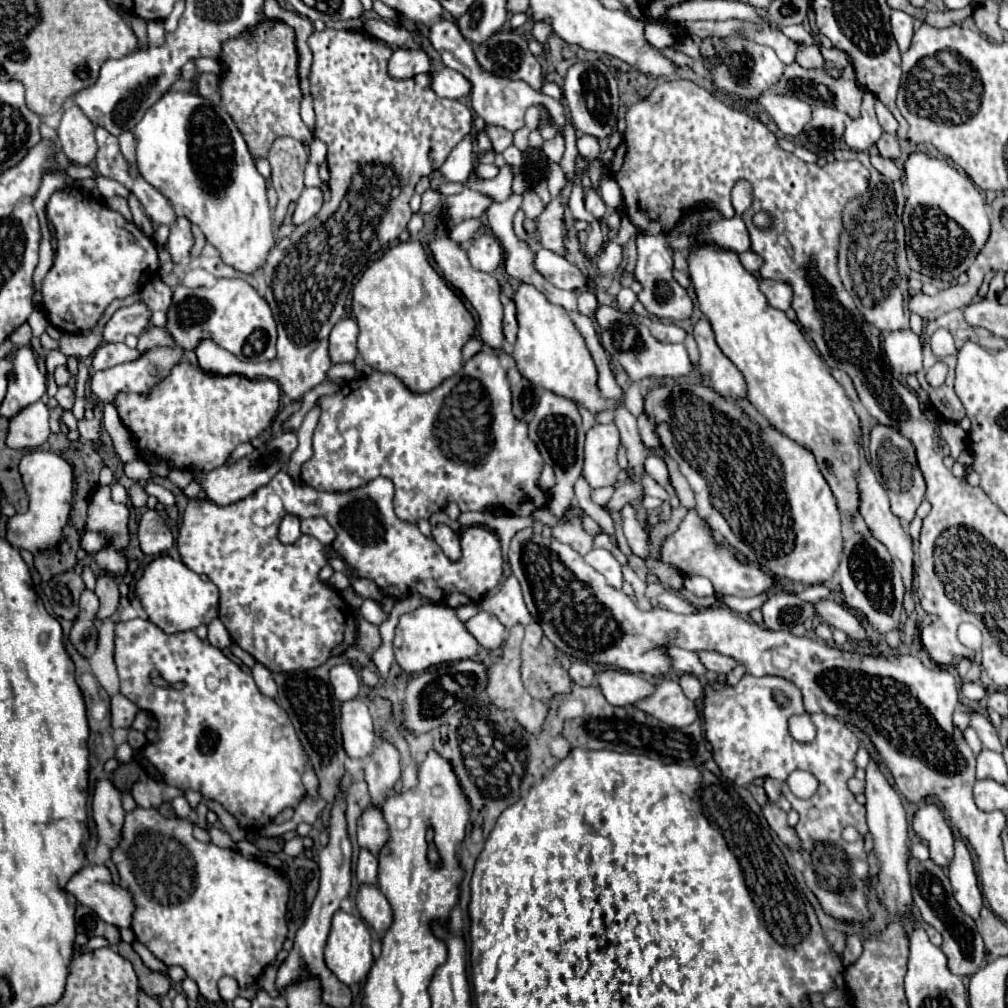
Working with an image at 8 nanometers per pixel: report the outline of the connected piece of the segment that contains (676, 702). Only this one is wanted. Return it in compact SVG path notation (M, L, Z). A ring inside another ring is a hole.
M671 678L657 680L651 698L643 698L643 702L635 702L633 706L675 728L689 726L697 720L695 704L683 694L681 686Z

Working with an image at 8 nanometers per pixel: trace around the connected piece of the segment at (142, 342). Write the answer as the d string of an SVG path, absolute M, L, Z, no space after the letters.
M151 328L151 330L147 330L145 334L139 336L137 350L145 352L145 350L149 350L153 346L171 346L171 344L173 344L173 340L163 328Z

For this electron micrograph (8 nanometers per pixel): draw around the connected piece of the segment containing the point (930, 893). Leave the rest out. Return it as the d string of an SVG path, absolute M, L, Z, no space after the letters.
M909 858L909 874L911 874L911 888L913 888L913 902L921 912L921 918L933 926L937 932L941 932L943 936L943 954L947 956L947 968L951 970L951 974L955 976L973 976L985 960L985 946L983 940L977 932L975 920L967 918L967 914L963 914L961 906L955 902L953 892L951 892L951 884L947 878L947 870L937 866L931 860L919 862L915 858Z

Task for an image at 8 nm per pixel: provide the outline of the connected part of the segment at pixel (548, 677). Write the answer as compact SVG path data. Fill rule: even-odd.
M537 622L525 628L523 640L523 684L539 700L551 700L557 694L571 692L571 678L555 658L555 646L547 640Z

